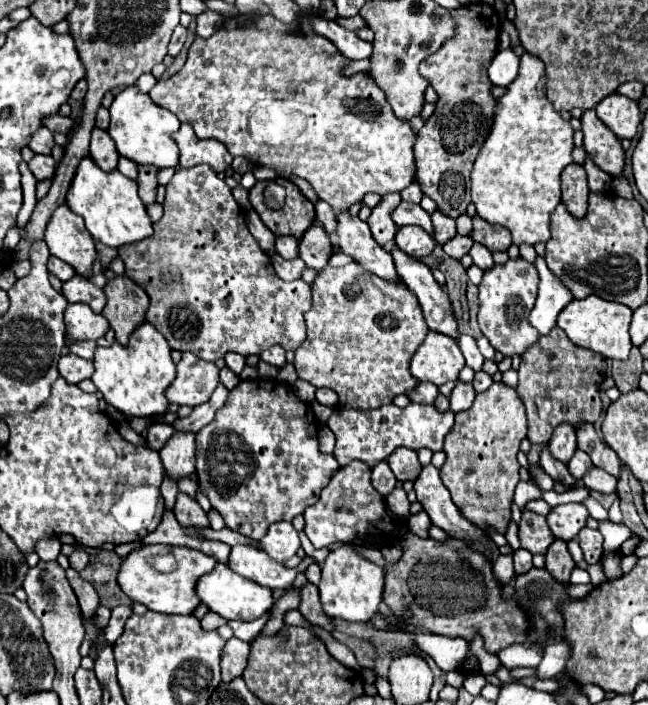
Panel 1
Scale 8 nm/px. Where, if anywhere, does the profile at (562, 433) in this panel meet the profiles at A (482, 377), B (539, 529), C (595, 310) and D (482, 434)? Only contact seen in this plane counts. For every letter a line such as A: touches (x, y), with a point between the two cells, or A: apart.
A: apart
B: apart
C: apart
D: apart

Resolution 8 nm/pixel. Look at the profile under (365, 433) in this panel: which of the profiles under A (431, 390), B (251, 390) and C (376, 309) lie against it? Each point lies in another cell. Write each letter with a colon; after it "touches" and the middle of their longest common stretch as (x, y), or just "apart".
A: touches (421, 403)
B: touches (336, 460)
C: touches (364, 410)

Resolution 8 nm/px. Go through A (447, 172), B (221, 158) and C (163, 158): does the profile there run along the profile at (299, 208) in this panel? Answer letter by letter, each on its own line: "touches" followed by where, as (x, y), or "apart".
A: apart
B: apart
C: apart

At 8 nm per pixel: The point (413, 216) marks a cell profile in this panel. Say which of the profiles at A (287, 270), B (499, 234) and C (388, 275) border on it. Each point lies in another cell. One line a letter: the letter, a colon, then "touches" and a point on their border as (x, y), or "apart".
A: apart
B: apart
C: apart

